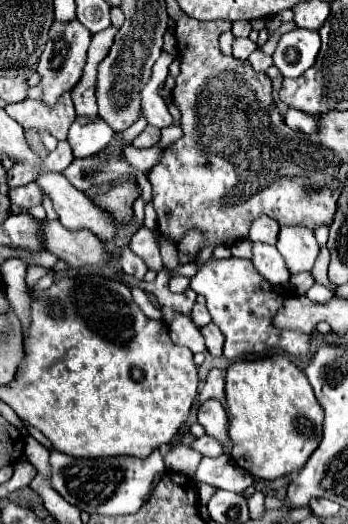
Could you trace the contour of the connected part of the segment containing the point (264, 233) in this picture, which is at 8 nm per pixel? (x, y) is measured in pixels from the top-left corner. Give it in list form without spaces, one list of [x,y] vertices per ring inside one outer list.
[[[259,215],[249,229],[249,239],[261,241],[261,243],[267,243],[267,245],[275,245],[277,231],[279,231],[279,223],[275,219],[271,219],[267,215]]]

